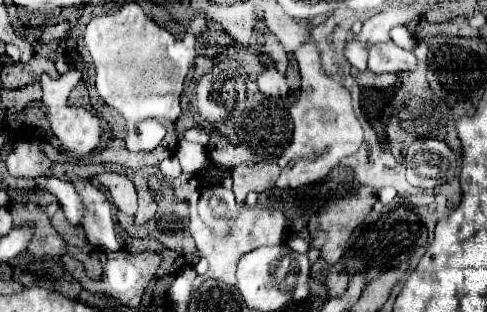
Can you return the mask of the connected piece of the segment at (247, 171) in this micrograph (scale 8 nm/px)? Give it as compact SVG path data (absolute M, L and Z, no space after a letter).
M257 163L257 165L239 165L231 171L233 179L233 193L237 203L245 201L249 191L271 191L279 177L277 163Z

